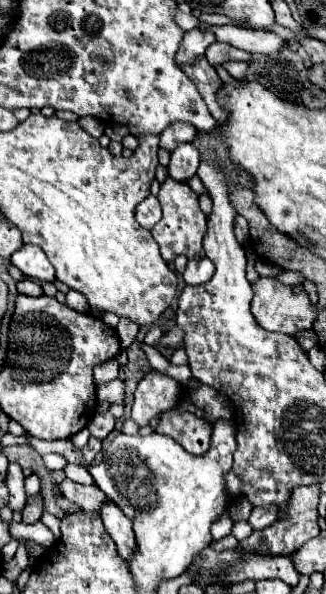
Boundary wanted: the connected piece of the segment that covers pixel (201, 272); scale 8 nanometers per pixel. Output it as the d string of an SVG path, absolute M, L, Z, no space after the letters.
M202 258L202 260L188 260L188 266L184 270L184 282L198 286L204 284L212 278L214 274L214 264L210 264L210 260Z

